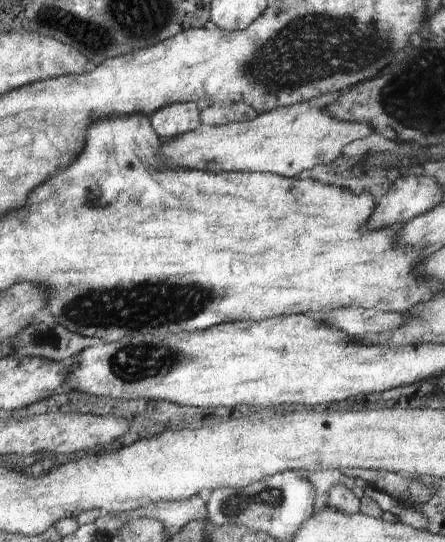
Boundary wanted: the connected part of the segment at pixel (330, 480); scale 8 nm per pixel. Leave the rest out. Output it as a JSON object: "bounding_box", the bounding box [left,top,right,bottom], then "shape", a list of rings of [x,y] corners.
{"bounding_box":[305,469,356,515],"shape":[[[328,469],[328,471],[320,472],[307,472],[305,473],[305,478],[314,485],[316,489],[316,495],[314,498],[314,509],[313,513],[316,515],[318,511],[322,511],[328,503],[328,491],[342,483],[346,489],[354,489],[356,484],[354,483],[354,478],[352,476],[347,476],[343,471],[338,471],[336,469]]]}

